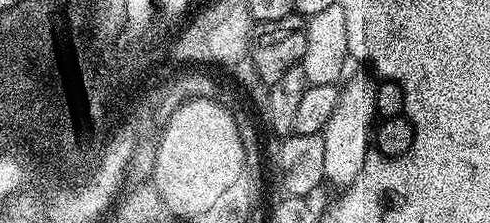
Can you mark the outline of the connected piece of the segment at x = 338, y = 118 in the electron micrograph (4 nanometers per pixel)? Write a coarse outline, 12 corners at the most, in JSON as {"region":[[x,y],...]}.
{"region":[[377,82],[342,83],[322,130],[325,172],[350,184],[369,157]]}

